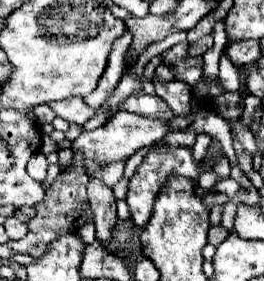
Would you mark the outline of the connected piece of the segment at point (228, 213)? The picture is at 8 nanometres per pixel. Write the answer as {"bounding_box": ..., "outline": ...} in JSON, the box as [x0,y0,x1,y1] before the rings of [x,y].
{"bounding_box":[221,188,246,231],"outline":[[[241,188],[238,196],[224,205],[221,217],[221,225],[225,227],[228,231],[230,231],[234,226],[237,205],[243,201],[245,195],[246,195],[245,189]]]}

